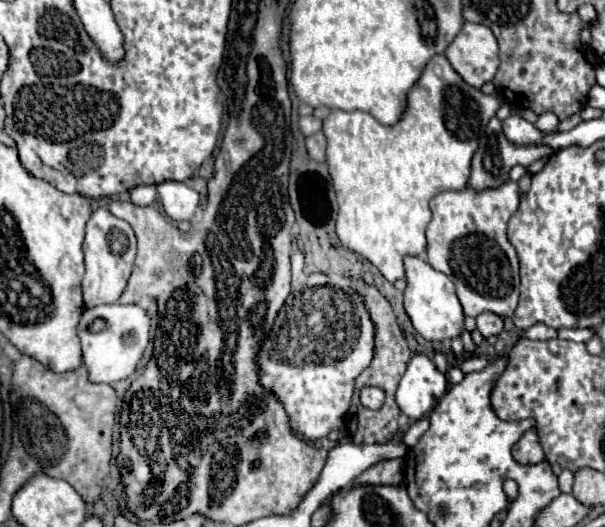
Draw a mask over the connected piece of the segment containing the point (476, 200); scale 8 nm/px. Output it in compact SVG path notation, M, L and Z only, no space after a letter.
M505 181L497 189L477 193L469 185L461 191L443 191L431 199L433 219L427 227L427 261L445 273L457 287L465 315L477 317L483 311L511 317L519 301L519 263L505 229L519 207L519 185Z

